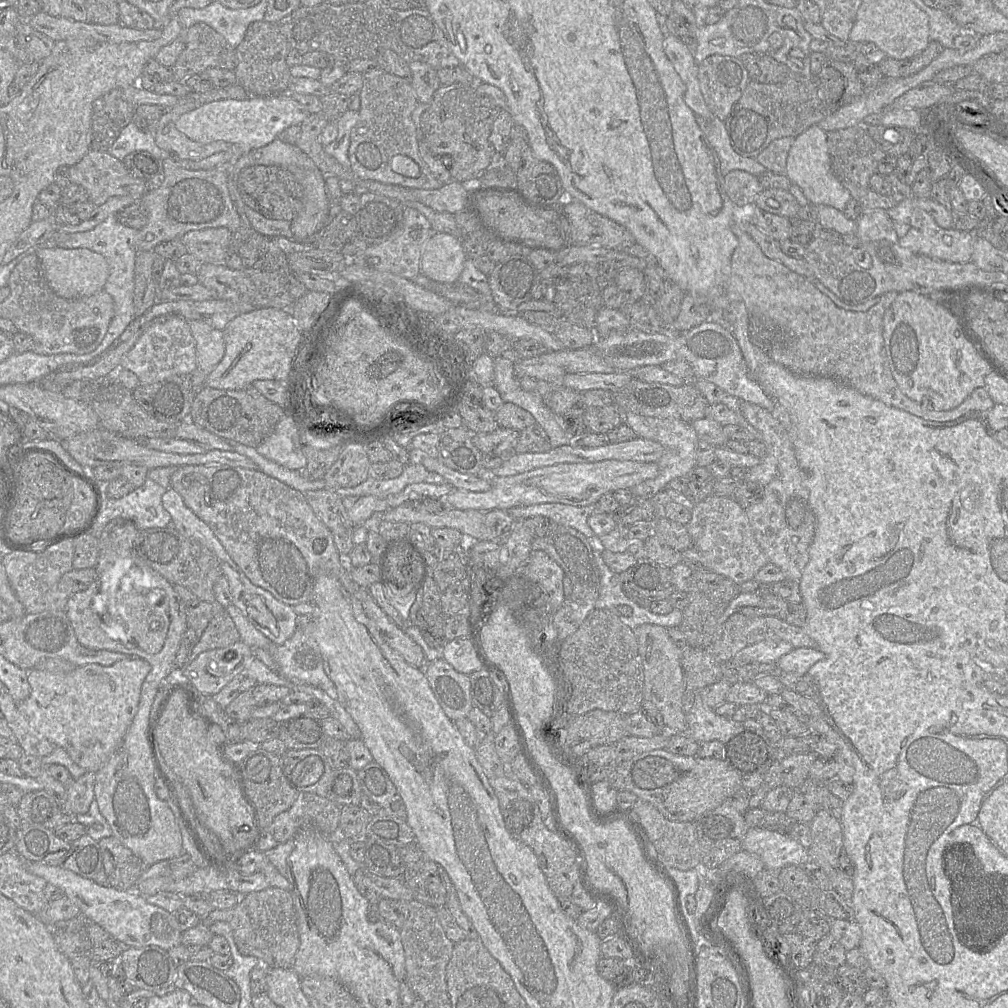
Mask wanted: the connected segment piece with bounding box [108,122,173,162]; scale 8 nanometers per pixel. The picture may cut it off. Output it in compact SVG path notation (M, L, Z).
M131 122L121 129L119 137L108 153L123 162L127 155L136 151L147 151L161 160L173 157L156 145L153 133L143 131Z

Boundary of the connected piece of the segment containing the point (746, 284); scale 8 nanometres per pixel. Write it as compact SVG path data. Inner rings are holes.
M733 224L732 231L737 237L738 245L731 257L731 272L725 287L728 307L722 317L714 318L726 324L736 338L750 376L752 371L775 362L797 375L835 379L863 395L882 401L889 407L906 411L927 421L941 423L955 421L968 415L984 415L995 406L984 387L975 389L962 404L948 411L928 409L908 398L900 390L888 368L883 339L883 316L899 293L890 291L881 295L879 301L866 312L852 312L839 308L815 286L814 280L799 275L778 261L768 258L759 245L738 225Z

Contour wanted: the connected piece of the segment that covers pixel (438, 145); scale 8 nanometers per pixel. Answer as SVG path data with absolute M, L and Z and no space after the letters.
M441 85L435 91L429 108L422 114L422 129L431 152L452 165L452 180L478 179L489 166L496 153L489 136L500 110L491 97L469 85Z

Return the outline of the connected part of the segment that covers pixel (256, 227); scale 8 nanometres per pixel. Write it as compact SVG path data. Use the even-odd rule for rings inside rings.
M275 139L261 148L252 149L232 163L227 176L230 197L235 209L240 215L243 225L263 236L268 238L285 237L287 239L294 239L300 243L309 243L308 240L313 235L318 234L318 230L323 225L328 224L329 201L325 185L326 176L317 168L313 160L295 144L288 144L279 139ZM258 165L285 168L300 184L302 188L302 209L292 221L267 218L252 210L243 202L238 190L239 174L245 168Z

